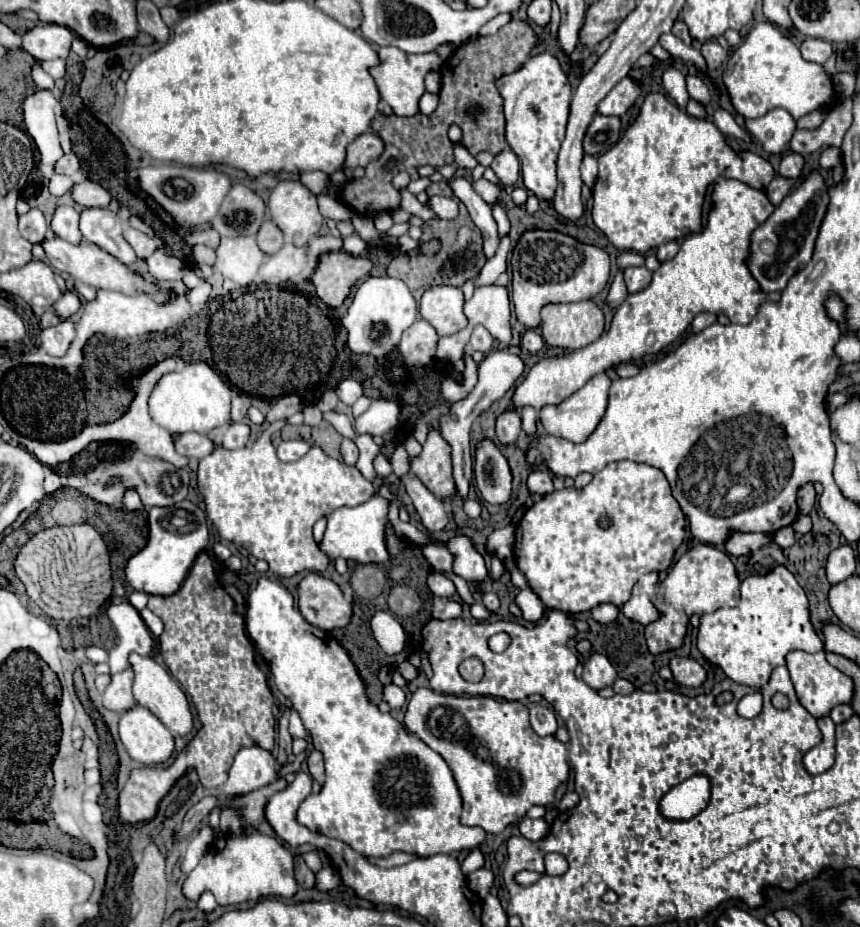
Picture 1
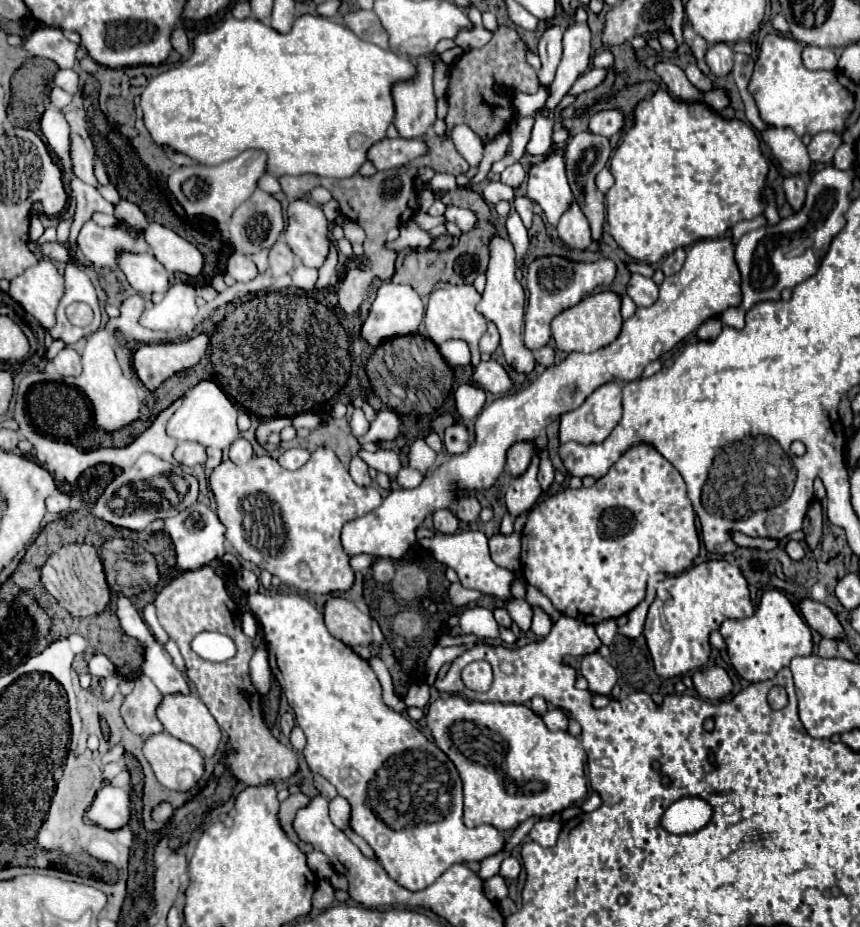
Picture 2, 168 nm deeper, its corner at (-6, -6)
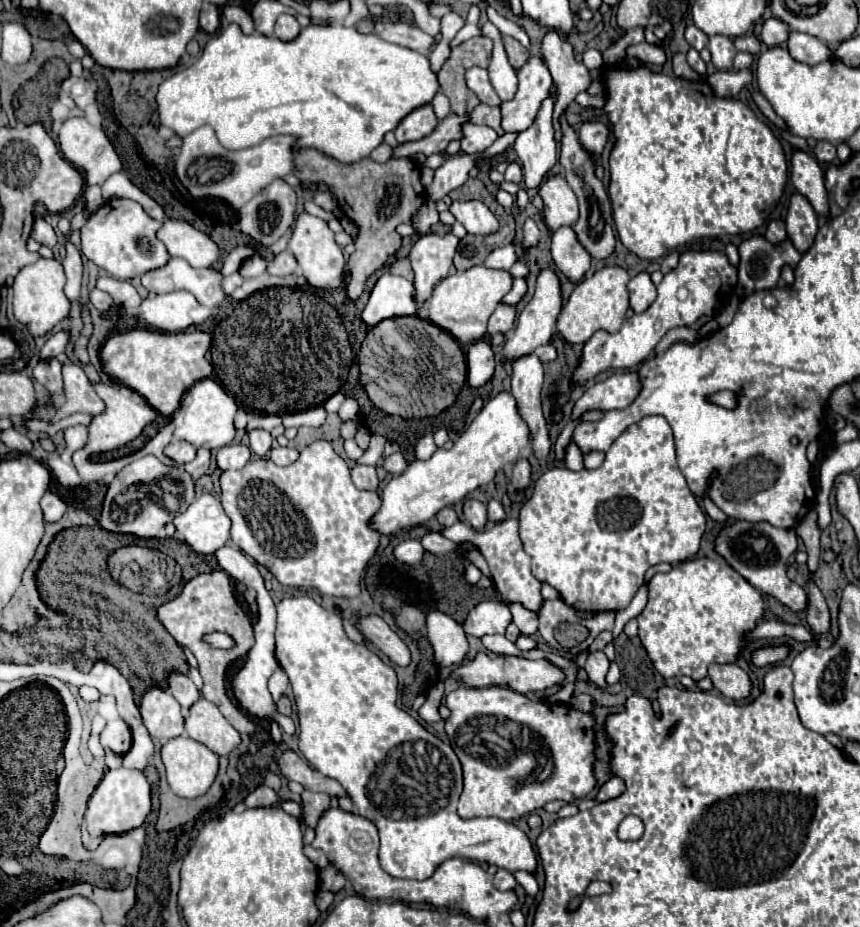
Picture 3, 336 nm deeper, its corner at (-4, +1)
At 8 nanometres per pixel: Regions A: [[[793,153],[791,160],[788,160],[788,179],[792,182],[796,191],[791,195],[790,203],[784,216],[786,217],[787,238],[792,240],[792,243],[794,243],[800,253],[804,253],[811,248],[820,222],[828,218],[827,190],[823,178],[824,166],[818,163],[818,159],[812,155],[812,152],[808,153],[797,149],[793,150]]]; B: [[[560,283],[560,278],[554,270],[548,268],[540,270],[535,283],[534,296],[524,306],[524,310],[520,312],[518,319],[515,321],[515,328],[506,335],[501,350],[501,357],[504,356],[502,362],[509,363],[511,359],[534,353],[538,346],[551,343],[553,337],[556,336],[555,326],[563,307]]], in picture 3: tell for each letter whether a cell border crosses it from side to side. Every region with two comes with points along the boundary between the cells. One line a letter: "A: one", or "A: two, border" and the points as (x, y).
A: two, border (796, 191), (799, 191), (809, 201), (815, 214), (821, 220)
B: one

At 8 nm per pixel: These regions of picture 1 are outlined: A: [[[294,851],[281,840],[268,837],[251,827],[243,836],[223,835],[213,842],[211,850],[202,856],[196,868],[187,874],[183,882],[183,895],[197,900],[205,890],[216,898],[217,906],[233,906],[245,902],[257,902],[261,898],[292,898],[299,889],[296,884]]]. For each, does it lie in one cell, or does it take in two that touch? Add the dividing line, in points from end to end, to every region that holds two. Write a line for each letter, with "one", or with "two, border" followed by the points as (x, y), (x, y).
A: one

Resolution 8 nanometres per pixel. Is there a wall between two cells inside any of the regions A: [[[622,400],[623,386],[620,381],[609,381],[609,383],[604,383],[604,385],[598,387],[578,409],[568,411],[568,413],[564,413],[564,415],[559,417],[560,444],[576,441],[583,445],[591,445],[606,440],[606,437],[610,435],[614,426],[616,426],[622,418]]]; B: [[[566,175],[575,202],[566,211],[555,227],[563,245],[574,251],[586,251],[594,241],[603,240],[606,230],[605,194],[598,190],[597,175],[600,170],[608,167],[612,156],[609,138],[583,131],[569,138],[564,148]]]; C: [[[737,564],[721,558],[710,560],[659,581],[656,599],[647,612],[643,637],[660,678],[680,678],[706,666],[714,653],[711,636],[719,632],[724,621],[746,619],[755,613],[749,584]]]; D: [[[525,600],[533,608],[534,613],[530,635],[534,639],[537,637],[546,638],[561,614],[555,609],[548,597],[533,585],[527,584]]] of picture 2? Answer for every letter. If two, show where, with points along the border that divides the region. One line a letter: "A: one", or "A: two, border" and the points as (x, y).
A: one
B: two, border (574, 202), (587, 220), (592, 239)
C: one
D: two, border (533, 608), (539, 608), (552, 624)

